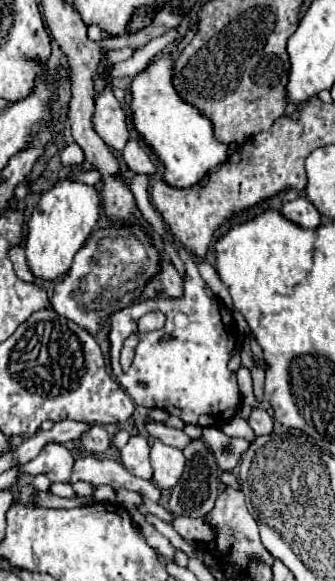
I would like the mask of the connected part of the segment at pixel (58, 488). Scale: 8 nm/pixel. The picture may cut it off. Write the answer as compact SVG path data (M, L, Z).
M53 483L50 492L64 498L73 498L76 495L69 483Z

